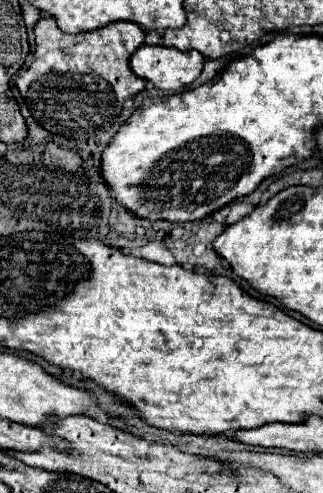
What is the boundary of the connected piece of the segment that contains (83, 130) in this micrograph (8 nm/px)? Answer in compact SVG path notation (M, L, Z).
M44 16L36 24L34 34L36 34L34 60L30 68L16 78L16 86L22 98L26 100L36 124L36 126L30 126L26 142L28 144L60 144L60 148L68 148L68 152L74 154L74 156L66 154L68 164L86 160L86 154L82 154L84 144L80 144L80 152L78 152L78 142L70 146L68 138L90 140L94 136L100 136L102 114L120 114L124 102L146 88L146 80L136 76L130 68L130 56L144 42L144 30L134 22L116 22L116 24L108 24L100 30L92 30L84 34L66 34L66 32L60 32L52 16Z

